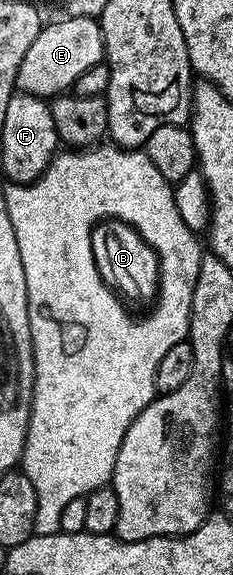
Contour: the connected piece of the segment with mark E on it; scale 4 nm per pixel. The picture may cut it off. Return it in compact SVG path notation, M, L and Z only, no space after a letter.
M71 17L60 19L46 24L35 35L35 43L27 50L27 55L23 55L23 63L19 63L19 75L17 76L17 89L22 93L29 93L44 99L52 99L66 91L72 90L76 86L79 75L83 75L91 67L102 64L105 55L105 44L101 34L100 20L91 17Z

